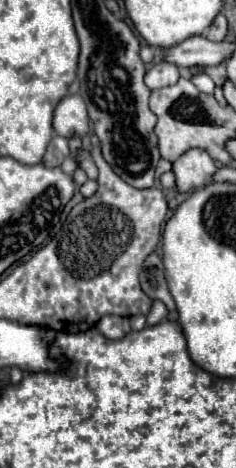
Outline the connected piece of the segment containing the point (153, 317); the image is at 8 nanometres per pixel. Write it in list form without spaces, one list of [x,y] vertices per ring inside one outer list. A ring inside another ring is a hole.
[[[154,300],[149,313],[146,316],[147,325],[152,326],[159,323],[167,317],[168,313],[166,306],[162,302]]]

